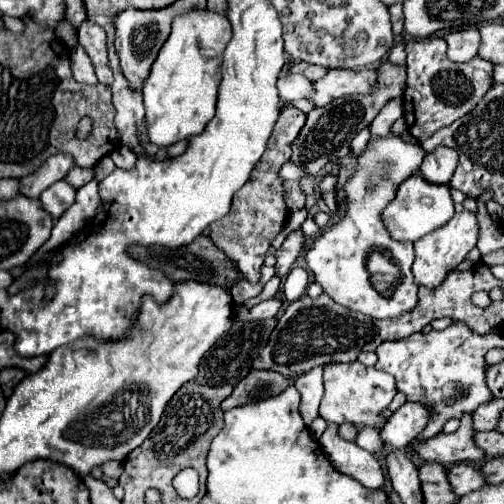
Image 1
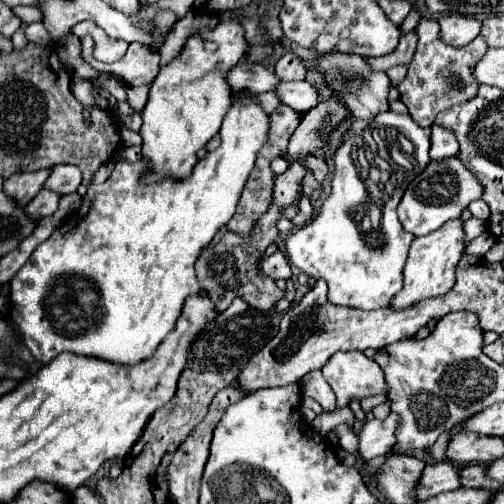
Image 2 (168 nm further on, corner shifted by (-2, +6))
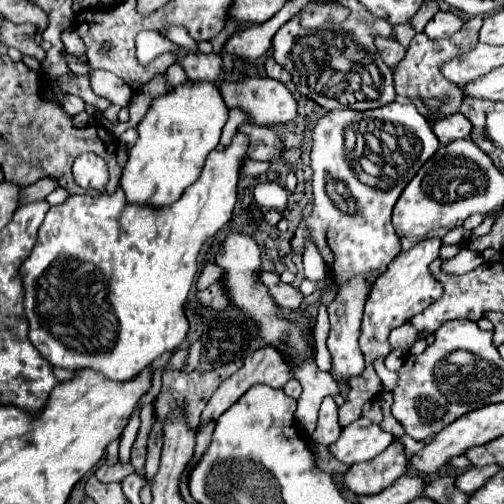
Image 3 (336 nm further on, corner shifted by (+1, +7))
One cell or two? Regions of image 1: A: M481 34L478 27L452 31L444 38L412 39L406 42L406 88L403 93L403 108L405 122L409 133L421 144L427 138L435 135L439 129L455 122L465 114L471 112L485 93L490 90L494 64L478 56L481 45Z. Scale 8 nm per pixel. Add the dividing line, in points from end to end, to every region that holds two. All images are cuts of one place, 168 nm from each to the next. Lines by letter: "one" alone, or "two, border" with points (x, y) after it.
A: two, border (444, 38), (445, 53), (452, 61), (458, 63), (466, 62), (477, 54)

